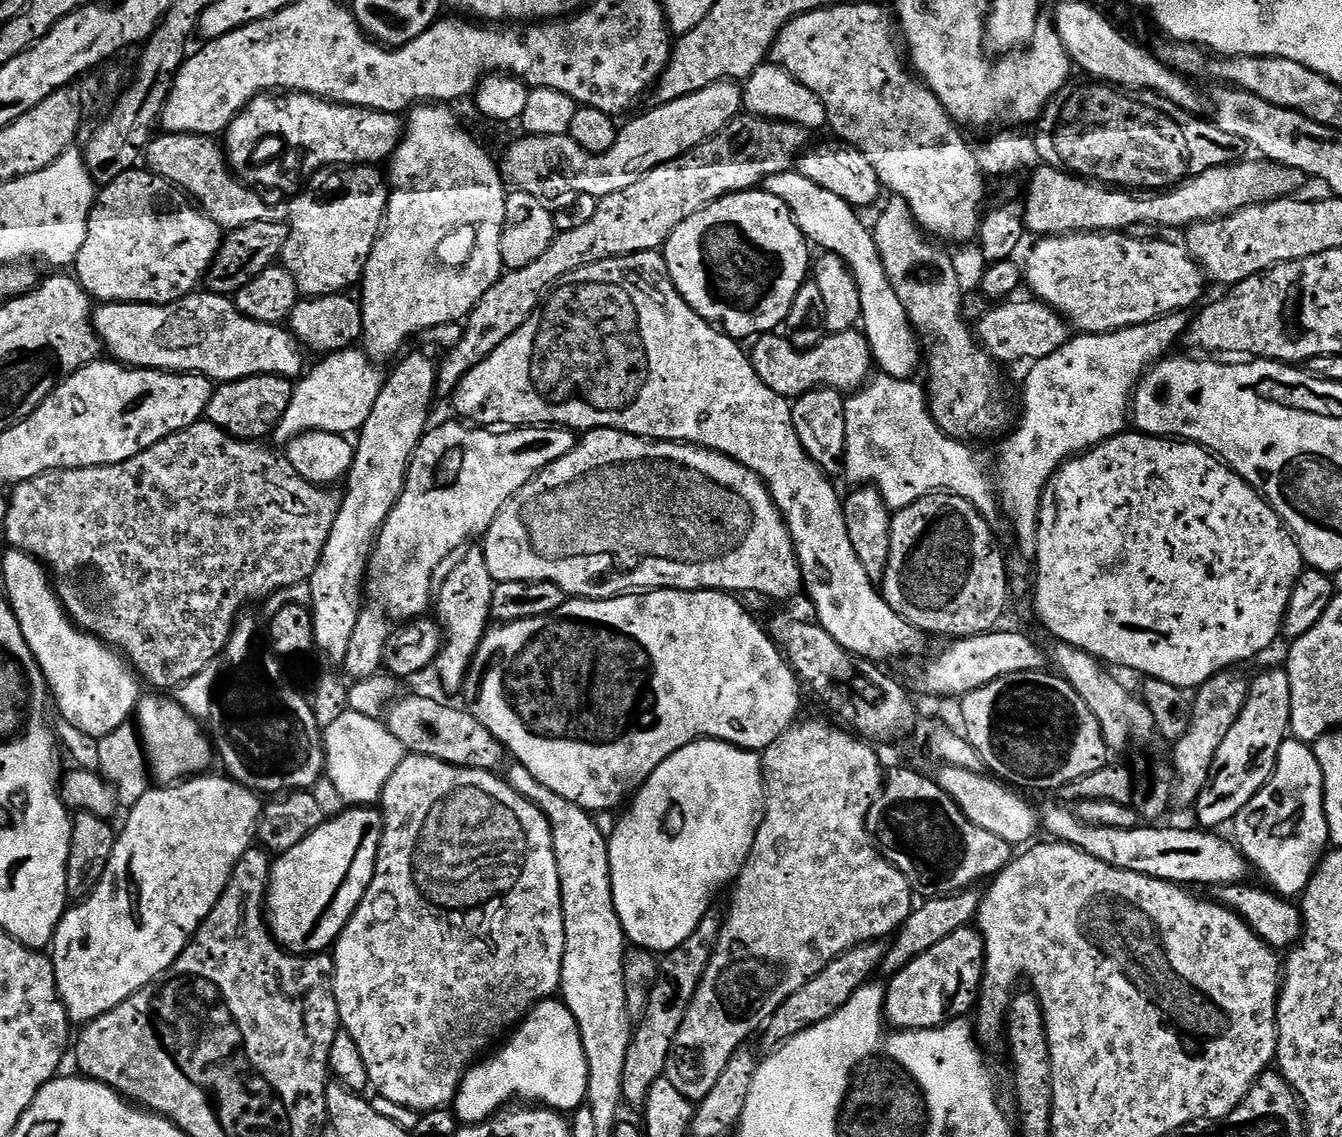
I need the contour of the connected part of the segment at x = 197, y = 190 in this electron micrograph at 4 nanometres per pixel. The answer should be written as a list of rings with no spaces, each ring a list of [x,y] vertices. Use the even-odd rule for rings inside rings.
[[[165,133],[157,135],[145,148],[144,164],[152,174],[182,188],[194,199],[201,211],[226,232],[240,229],[251,222],[273,219],[272,208],[251,187],[243,188],[232,181],[233,175],[225,157],[216,148],[213,139],[207,136],[178,135]]]

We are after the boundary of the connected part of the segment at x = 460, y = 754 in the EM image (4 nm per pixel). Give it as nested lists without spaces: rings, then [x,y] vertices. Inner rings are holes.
[[[405,696],[393,700],[386,708],[386,723],[390,734],[402,742],[405,753],[438,758],[459,768],[496,772],[506,757],[506,749],[473,713],[463,707],[451,708],[428,696]]]

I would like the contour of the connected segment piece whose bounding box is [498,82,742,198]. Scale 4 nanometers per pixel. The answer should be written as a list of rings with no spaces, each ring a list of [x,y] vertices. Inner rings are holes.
[[[725,82],[711,84],[686,98],[678,98],[669,104],[656,104],[652,106],[645,116],[632,120],[628,125],[621,127],[616,134],[614,146],[606,150],[606,154],[590,154],[578,146],[578,142],[569,136],[530,136],[521,135],[521,140],[516,140],[504,152],[504,157],[499,157],[498,169],[504,177],[504,183],[509,189],[526,194],[534,194],[541,198],[548,198],[551,192],[574,192],[577,197],[586,196],[599,198],[609,196],[618,190],[626,190],[626,186],[634,186],[650,170],[686,154],[703,140],[709,140],[727,126],[742,112],[742,88],[739,83]]]

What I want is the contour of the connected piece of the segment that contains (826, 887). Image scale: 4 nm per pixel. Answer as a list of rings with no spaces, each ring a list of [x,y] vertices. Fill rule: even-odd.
[[[801,719],[792,727],[787,728],[762,753],[766,793],[764,817],[758,826],[758,834],[754,838],[754,846],[750,850],[748,861],[745,862],[743,870],[734,881],[734,887],[731,889],[731,892],[733,891],[732,901],[728,904],[728,913],[726,911],[723,913],[716,948],[712,951],[710,962],[698,982],[698,990],[690,1002],[690,1010],[686,1010],[686,1018],[682,1018],[682,1026],[678,1026],[678,1034],[670,1046],[670,1054],[664,1071],[664,1076],[670,1082],[670,1086],[675,1086],[687,1100],[702,1101],[706,1098],[706,1094],[710,1094],[710,1090],[714,1090],[714,1085],[718,1083],[722,1070],[726,1070],[726,1062],[730,1062],[732,1055],[749,1043],[748,1035],[751,1032],[759,1033],[762,1026],[767,1025],[768,1019],[784,1005],[786,998],[790,998],[790,994],[802,990],[802,986],[806,986],[810,978],[814,978],[823,968],[830,966],[830,962],[834,962],[834,958],[838,958],[842,953],[848,952],[851,948],[857,948],[859,944],[883,941],[885,939],[883,936],[891,937],[900,925],[906,922],[906,918],[914,907],[914,893],[910,882],[876,849],[876,845],[872,843],[872,837],[868,834],[870,806],[879,796],[880,789],[886,780],[885,769],[880,769],[880,756],[871,748],[873,747],[871,743],[865,742],[859,735],[835,723],[832,724],[827,724],[824,720]]]

